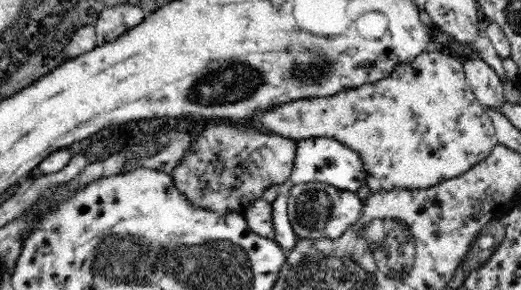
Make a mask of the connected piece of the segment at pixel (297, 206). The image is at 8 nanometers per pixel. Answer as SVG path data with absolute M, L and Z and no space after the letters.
M310 182L310 184L296 184L292 186L290 200L288 200L288 214L290 226L298 234L298 238L306 240L320 240L340 238L352 224L356 224L364 214L364 200L348 190L338 190L330 184Z

